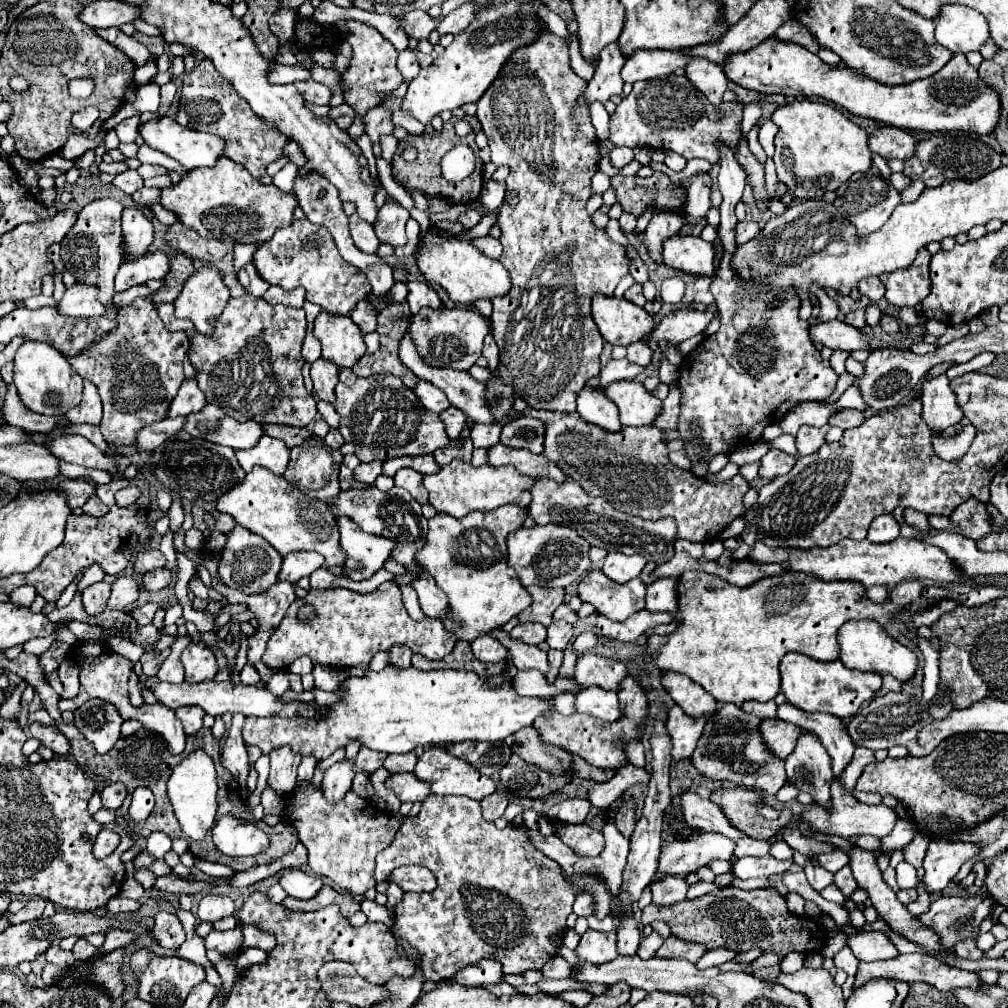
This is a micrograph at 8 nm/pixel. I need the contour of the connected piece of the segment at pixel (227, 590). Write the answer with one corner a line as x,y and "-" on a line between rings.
212,577
212,586
229,604
247,604
251,611
255,611
259,627
255,629
255,635
249,637
249,649
247,649
247,661
257,663
265,651
265,645
273,631
279,627
287,607
297,599
295,587
291,583
277,581
267,589
267,593
261,595
245,595
238,589
224,586
215,577

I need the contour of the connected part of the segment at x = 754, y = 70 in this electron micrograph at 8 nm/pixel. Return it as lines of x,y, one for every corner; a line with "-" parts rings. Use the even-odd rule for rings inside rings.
769,37
769,39
761,41
757,47
749,49
745,53
737,53
735,57
729,57
725,63
725,73
727,73
729,81
733,81
749,91
757,91
757,93
765,93
765,95
779,93
779,95
791,95
791,97
799,97
799,95
801,97
821,97
821,99
833,101
835,105
847,109
851,115
873,119
883,125
893,125
893,127
899,127
905,131
927,131
927,133
975,131
977,135
989,135
989,133
993,133
993,129
997,125
997,115
999,115
999,107
1001,107
999,95
979,79
977,69
967,63
963,53
955,53
951,57
951,61
943,69
939,69
939,73
931,75
929,79
919,79
919,81
913,81
907,85
883,85
883,83
877,83
861,73
853,73
853,69
849,69
845,65
831,67
797,43
785,43
777,37

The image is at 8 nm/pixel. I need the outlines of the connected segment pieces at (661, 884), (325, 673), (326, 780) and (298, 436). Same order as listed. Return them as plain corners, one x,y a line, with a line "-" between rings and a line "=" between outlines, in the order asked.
663,877
651,885
655,905
673,905
687,897
689,883
685,877
=
315,665
313,667
313,677
315,677
315,685
317,689
323,689
323,691
333,691
337,693
341,689
341,683
347,679
347,675
339,669
329,669
329,667
321,667
321,665
=
337,761
335,765
331,765
327,771
325,771
325,777
323,777
323,795
329,799
329,801
339,801
343,799
343,795
351,789
351,781
353,781
353,775
355,775
355,769
353,769
353,761
=
263,425
263,431
269,437
285,441
285,445
289,449
293,449
297,445
305,445
307,439
317,437
313,431
309,431
305,427
291,427
291,425

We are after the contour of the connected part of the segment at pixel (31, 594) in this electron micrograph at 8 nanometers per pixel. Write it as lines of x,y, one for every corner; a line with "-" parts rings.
25,585
25,587
19,587
19,589
15,589
13,593
11,593
11,601
13,603
29,606
33,602
33,599
37,596
34,587

